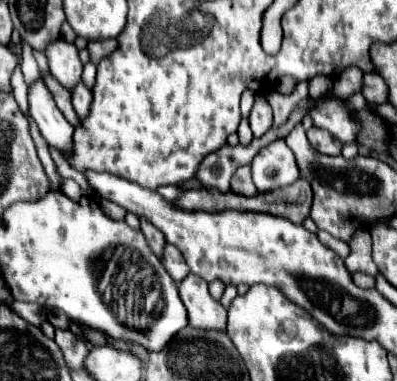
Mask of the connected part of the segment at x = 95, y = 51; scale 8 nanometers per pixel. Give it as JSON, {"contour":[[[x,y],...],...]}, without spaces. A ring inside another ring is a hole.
{"contour":[[[105,39],[105,41],[89,41],[89,53],[91,53],[91,63],[99,63],[103,57],[111,55],[117,49],[117,39]]]}

